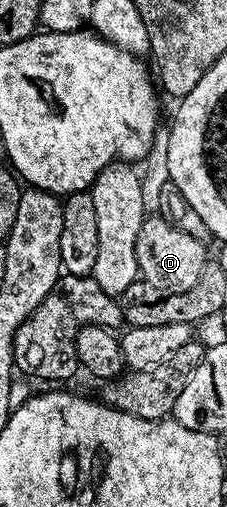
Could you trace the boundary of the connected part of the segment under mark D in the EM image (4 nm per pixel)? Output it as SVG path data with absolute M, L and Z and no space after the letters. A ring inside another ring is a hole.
M150 214L139 229L135 245L138 276L162 296L187 293L187 289L191 289L191 285L199 281L199 273L203 273L207 262L205 250L206 244L195 241L195 237L187 237L187 233L175 229L160 214Z

